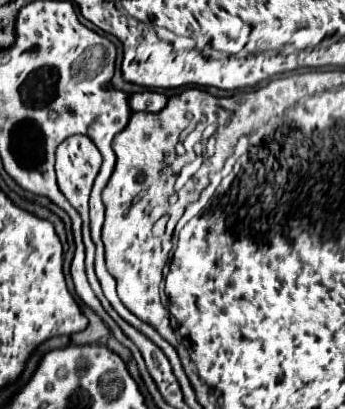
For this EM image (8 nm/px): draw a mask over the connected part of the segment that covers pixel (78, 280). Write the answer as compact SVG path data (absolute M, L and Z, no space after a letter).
M72 271L72 279L74 279L74 287L76 287L78 297L80 297L88 307L92 307L96 313L100 313L100 311L102 311L102 305L100 305L100 301L96 299L96 295L92 293L92 289L90 289L90 285L88 285L88 281L86 281L84 271L82 271L82 275L80 275L80 271L76 271L76 275L74 275L74 271Z

